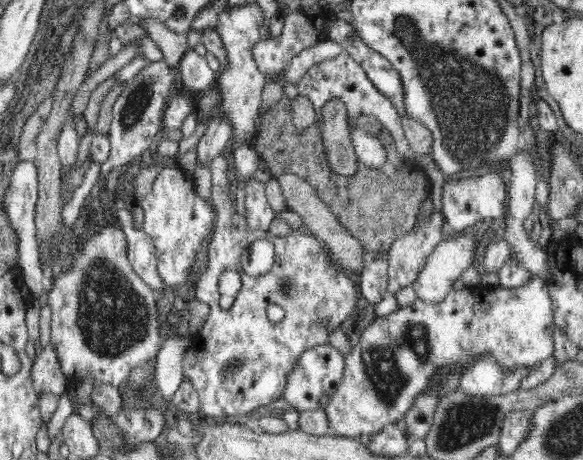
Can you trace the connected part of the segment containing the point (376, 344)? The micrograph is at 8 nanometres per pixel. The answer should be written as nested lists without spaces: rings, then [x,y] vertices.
[[[536,275],[528,280],[528,284],[518,288],[500,286],[490,290],[479,286],[453,289],[438,303],[427,303],[417,298],[412,304],[399,307],[386,317],[377,317],[364,328],[359,342],[343,355],[343,377],[324,408],[328,426],[336,436],[358,438],[364,433],[376,434],[389,424],[402,423],[414,399],[430,385],[436,387],[438,400],[458,389],[461,372],[482,353],[494,355],[506,371],[532,368],[553,356],[554,327],[548,283]]]

